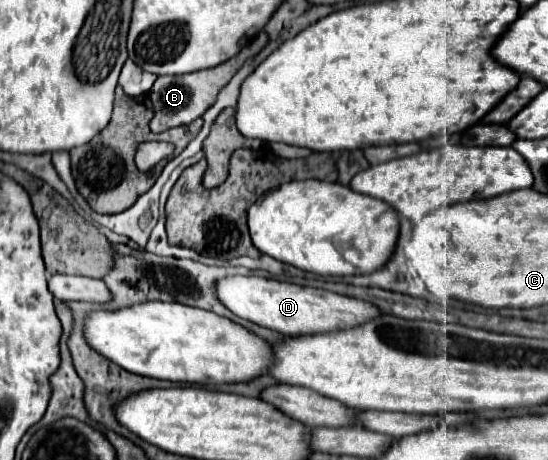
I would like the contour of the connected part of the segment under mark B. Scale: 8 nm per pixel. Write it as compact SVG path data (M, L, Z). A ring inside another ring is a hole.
M264 34L256 36L252 40L252 44L244 46L238 52L238 56L234 56L234 58L230 58L230 60L214 66L214 68L200 70L200 72L192 72L192 74L182 74L182 76L160 76L154 82L152 90L150 90L150 100L152 100L152 106L154 106L154 118L150 122L150 130L152 132L164 132L168 128L176 128L176 126L182 126L182 124L190 124L196 118L200 118L206 112L206 108L210 108L210 104L214 104L218 90L226 82L230 82L230 78L244 64L244 60L250 58L250 56L256 56L262 48L264 48Z

